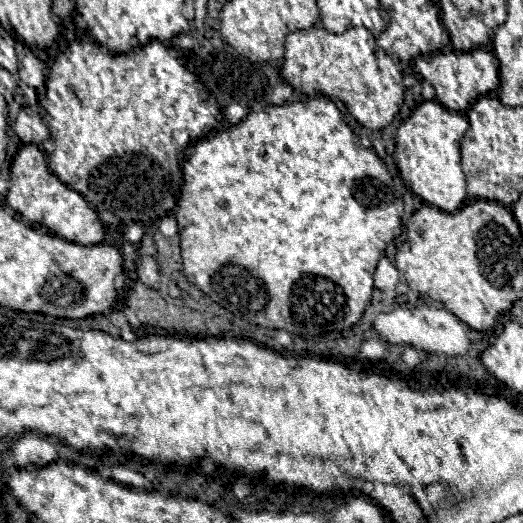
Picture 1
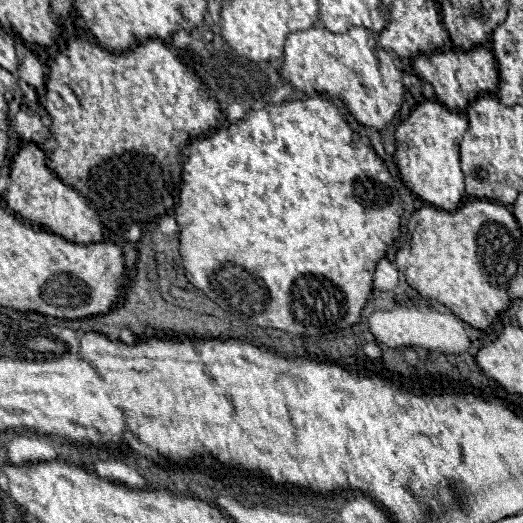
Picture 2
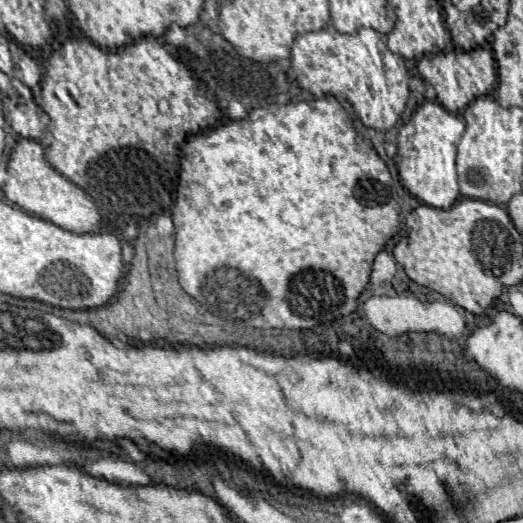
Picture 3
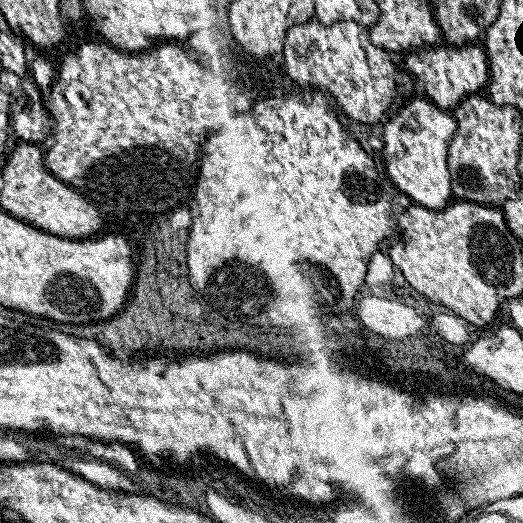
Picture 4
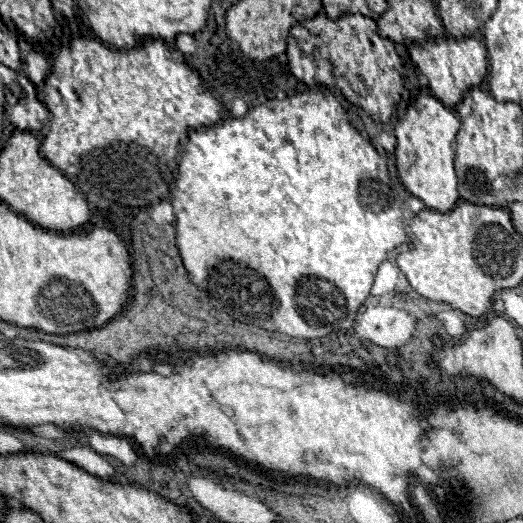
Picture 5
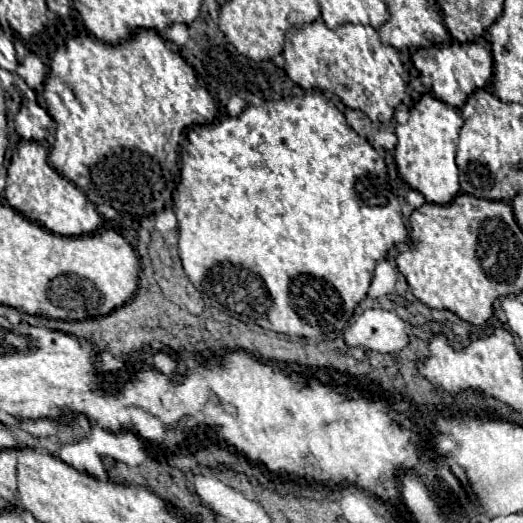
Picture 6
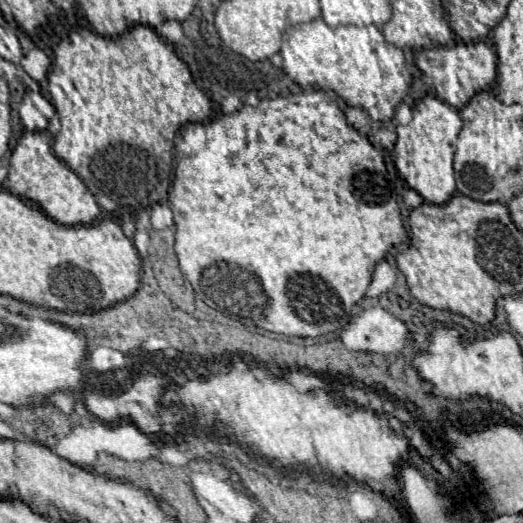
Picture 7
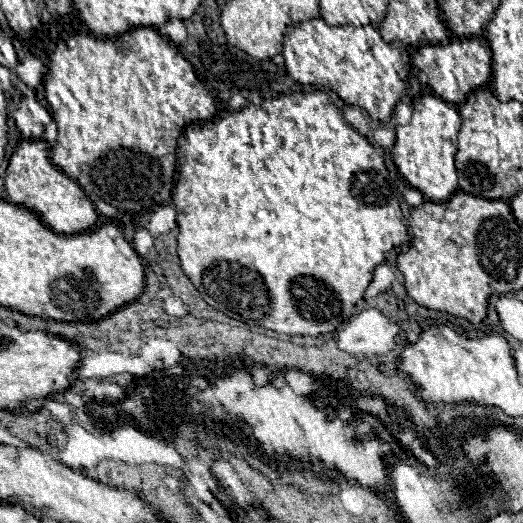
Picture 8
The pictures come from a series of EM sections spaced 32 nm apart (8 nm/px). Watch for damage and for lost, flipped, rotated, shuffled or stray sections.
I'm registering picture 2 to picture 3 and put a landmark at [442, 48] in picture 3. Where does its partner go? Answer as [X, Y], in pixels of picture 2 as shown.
[439, 46]

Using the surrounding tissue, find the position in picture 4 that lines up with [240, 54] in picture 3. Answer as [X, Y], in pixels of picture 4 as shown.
[245, 52]

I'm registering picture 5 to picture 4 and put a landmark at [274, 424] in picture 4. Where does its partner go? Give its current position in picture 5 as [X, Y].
[279, 414]

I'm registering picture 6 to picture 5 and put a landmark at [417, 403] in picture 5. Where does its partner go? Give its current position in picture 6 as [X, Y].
[415, 407]

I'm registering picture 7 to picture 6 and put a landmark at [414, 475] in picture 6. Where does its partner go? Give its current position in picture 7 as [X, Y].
[419, 475]

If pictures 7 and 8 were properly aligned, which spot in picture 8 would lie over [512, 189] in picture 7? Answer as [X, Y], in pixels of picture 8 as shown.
[515, 187]

